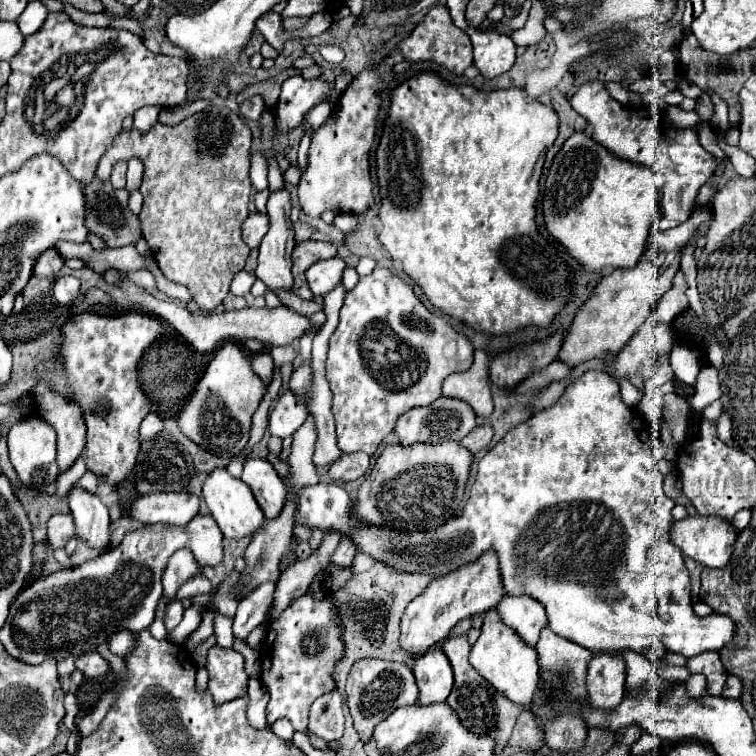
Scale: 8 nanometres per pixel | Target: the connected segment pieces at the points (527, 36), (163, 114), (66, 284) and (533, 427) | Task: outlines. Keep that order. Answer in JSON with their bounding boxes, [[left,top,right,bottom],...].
[[511,1,547,47],[158,99,209,125],[53,275,81,305],[295,371,737,657]]

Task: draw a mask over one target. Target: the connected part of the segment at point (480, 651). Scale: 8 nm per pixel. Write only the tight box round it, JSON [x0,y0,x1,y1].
[469,609,539,705]

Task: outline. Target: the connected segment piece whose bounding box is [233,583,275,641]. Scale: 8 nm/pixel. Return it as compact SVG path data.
M275 583L259 585L249 597L239 601L239 609L233 621L233 635L241 641L247 641L247 635L265 621L265 613L273 601Z

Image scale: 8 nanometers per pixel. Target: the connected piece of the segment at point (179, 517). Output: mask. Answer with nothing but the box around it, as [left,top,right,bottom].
[129,493,199,525]

